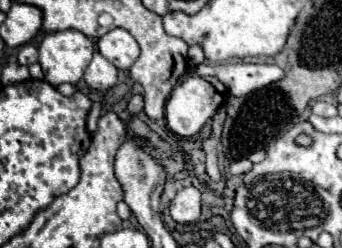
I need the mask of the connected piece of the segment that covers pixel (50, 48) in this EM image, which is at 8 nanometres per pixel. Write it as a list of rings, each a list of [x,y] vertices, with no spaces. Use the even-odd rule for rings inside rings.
[[[80,31],[48,33],[40,43],[40,65],[44,81],[52,87],[62,83],[76,85],[94,53],[94,43]]]

